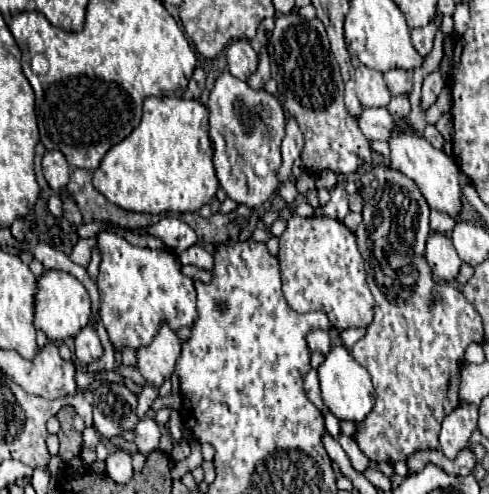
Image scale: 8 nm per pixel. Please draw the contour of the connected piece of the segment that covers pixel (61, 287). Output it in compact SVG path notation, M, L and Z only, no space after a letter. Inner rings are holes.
M45 270L37 278L33 324L37 330L45 332L45 336L51 342L63 342L65 338L73 338L81 328L89 324L89 316L91 316L89 294L75 276L61 270Z

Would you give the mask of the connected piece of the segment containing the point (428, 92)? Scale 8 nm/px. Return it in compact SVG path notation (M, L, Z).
M437 68L437 70L433 70L433 72L425 78L425 82L423 82L421 106L423 106L423 108L429 108L429 106L437 100L439 92L443 90L443 86L445 86L445 80L443 80L443 76L441 76L441 70Z

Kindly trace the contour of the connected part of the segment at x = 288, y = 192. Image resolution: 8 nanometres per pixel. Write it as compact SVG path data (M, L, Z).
M285 182L285 184L281 184L277 192L279 192L279 196L281 196L287 204L293 204L293 202L297 200L297 196L299 196L299 192L297 192L297 188L295 188L293 182Z

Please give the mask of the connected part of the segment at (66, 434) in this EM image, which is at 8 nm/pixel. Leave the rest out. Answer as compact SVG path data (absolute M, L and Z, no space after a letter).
M65 406L57 416L59 416L59 422L61 422L59 456L65 460L65 464L69 464L71 458L79 454L79 446L83 444L83 440L81 440L81 434L73 428L73 416L75 416L73 406Z

